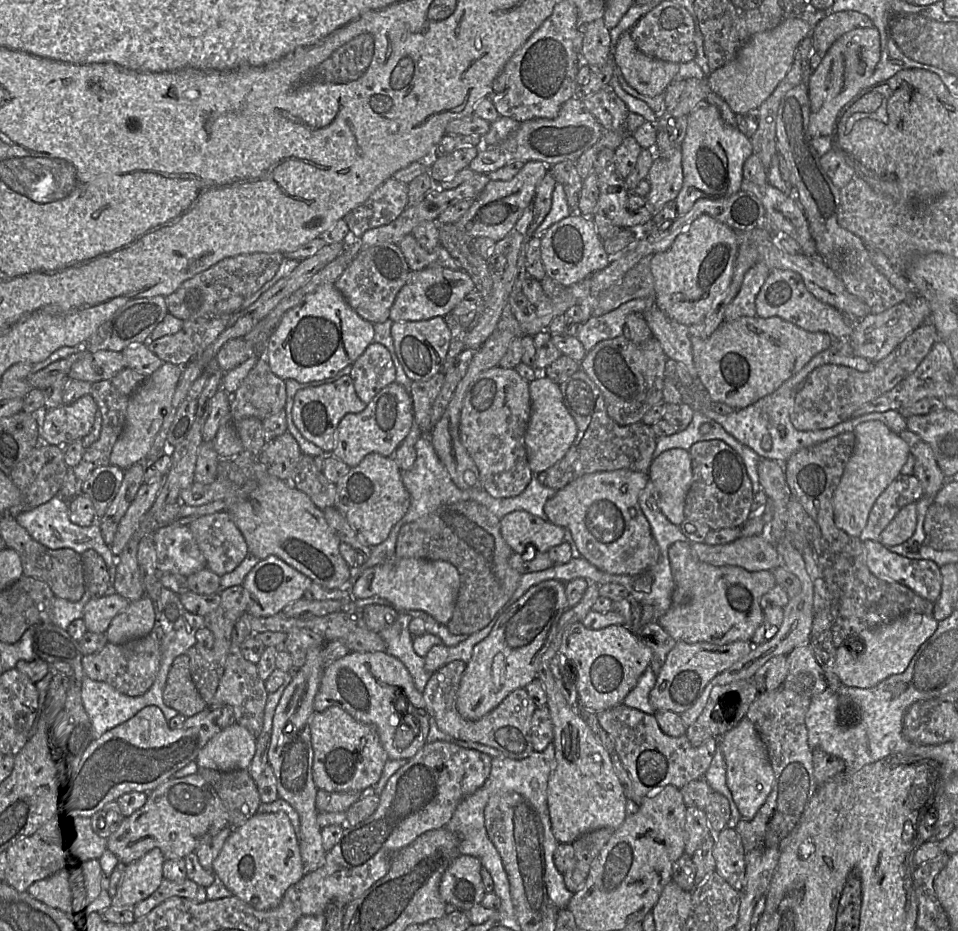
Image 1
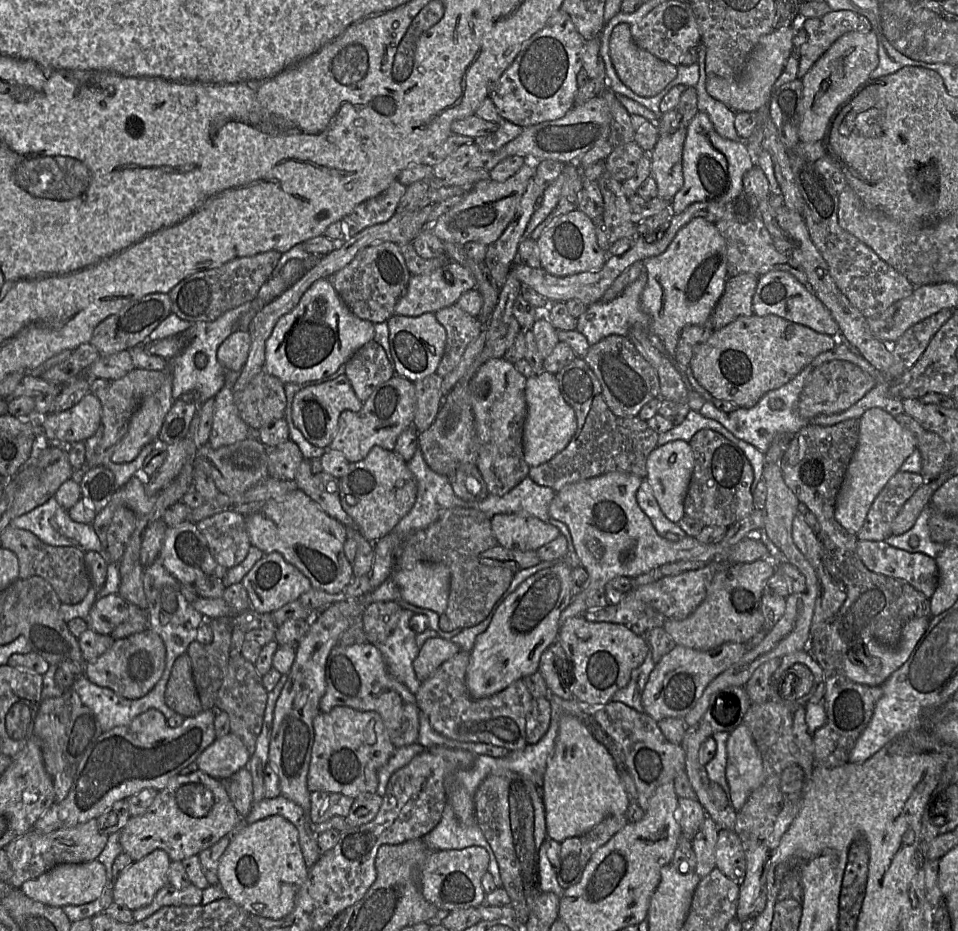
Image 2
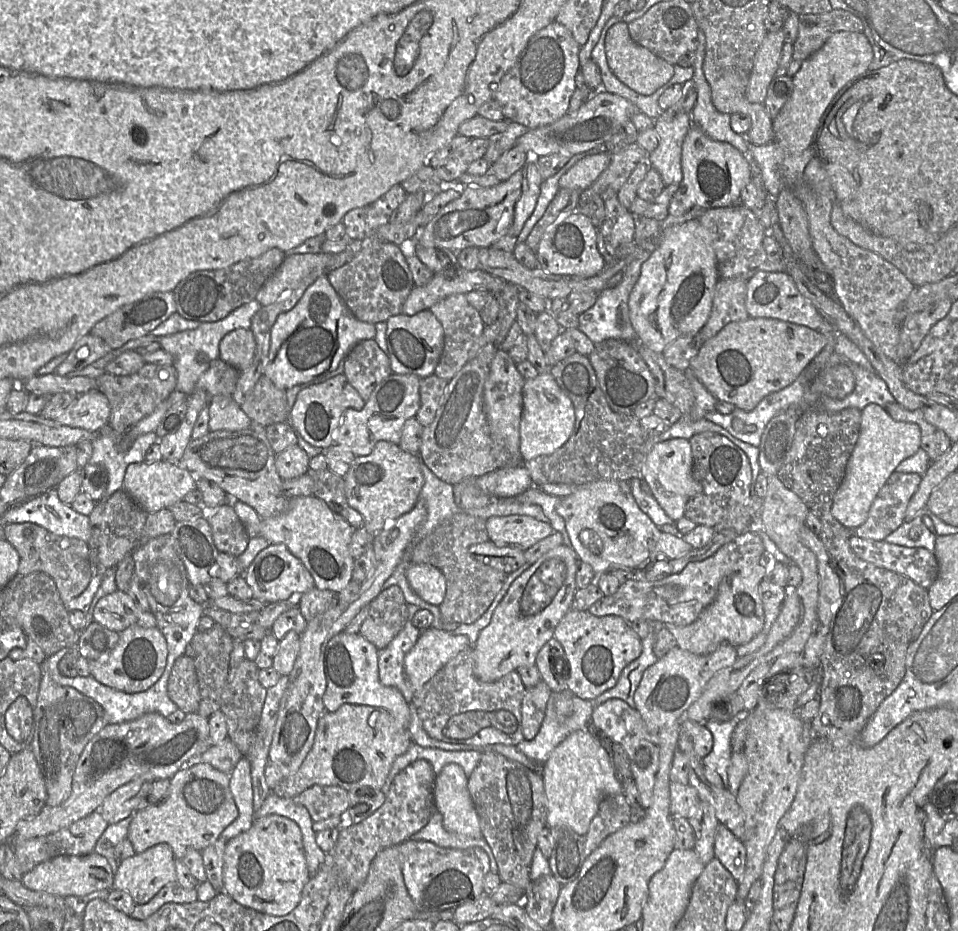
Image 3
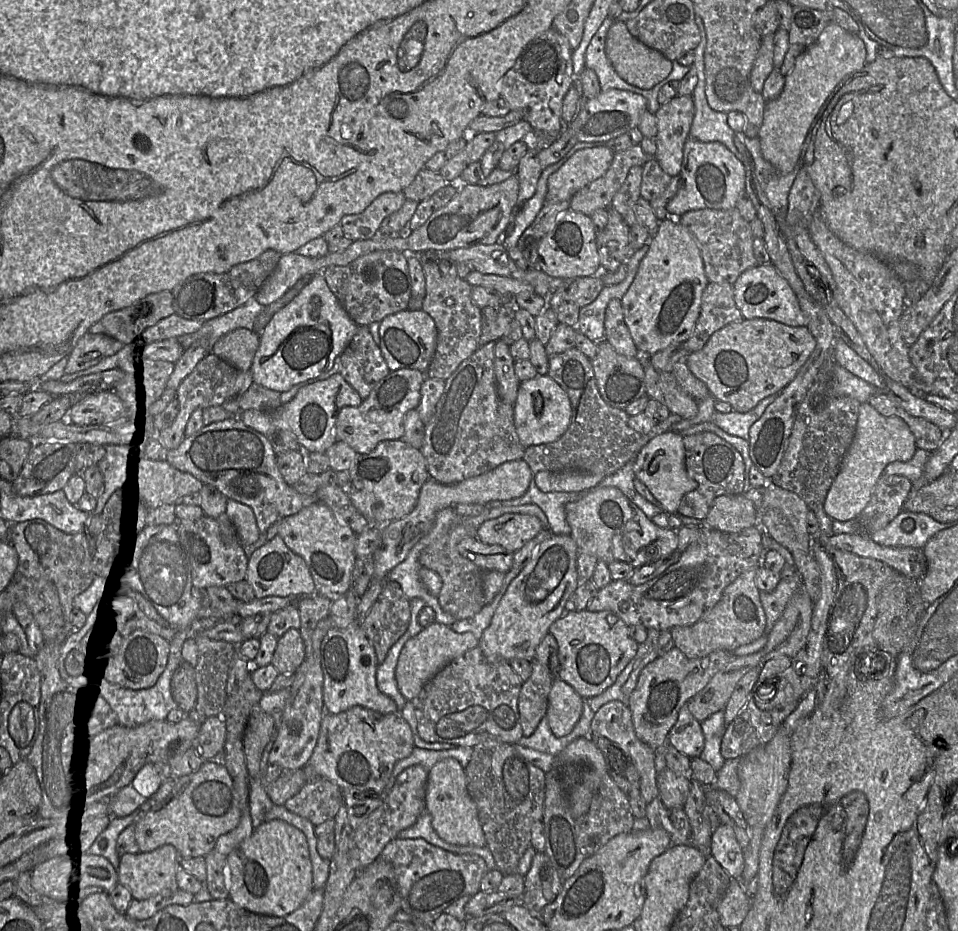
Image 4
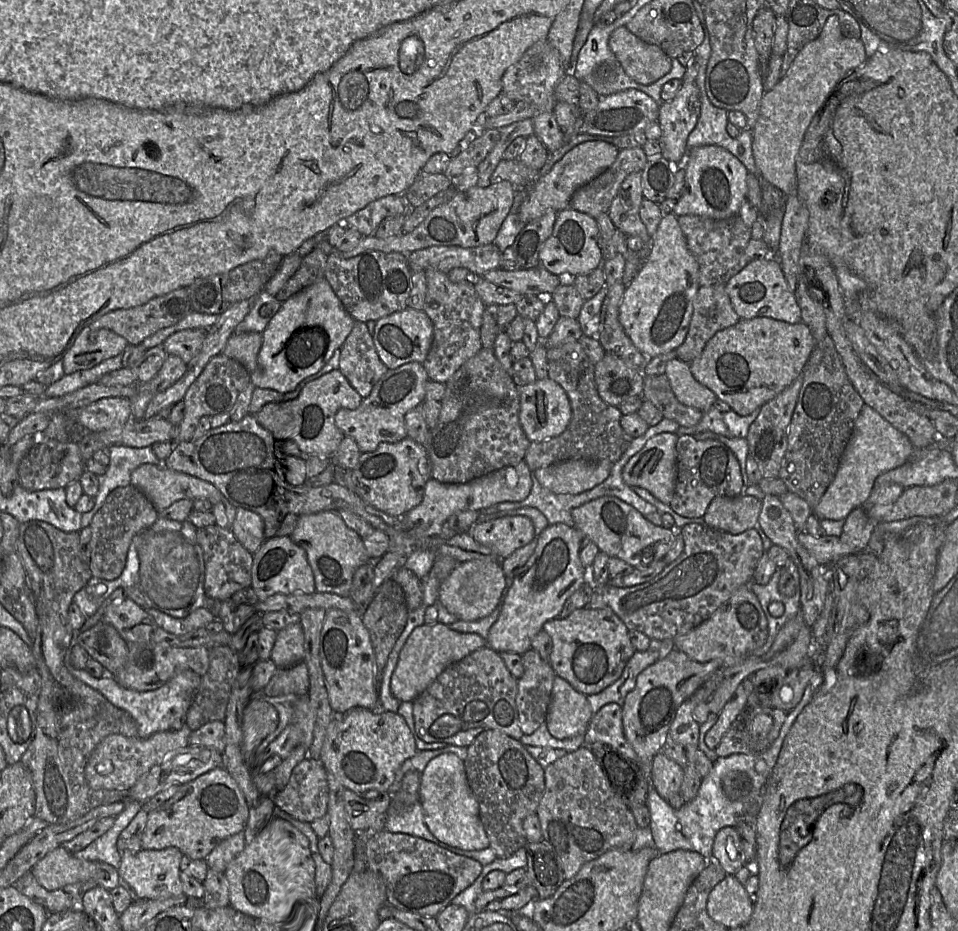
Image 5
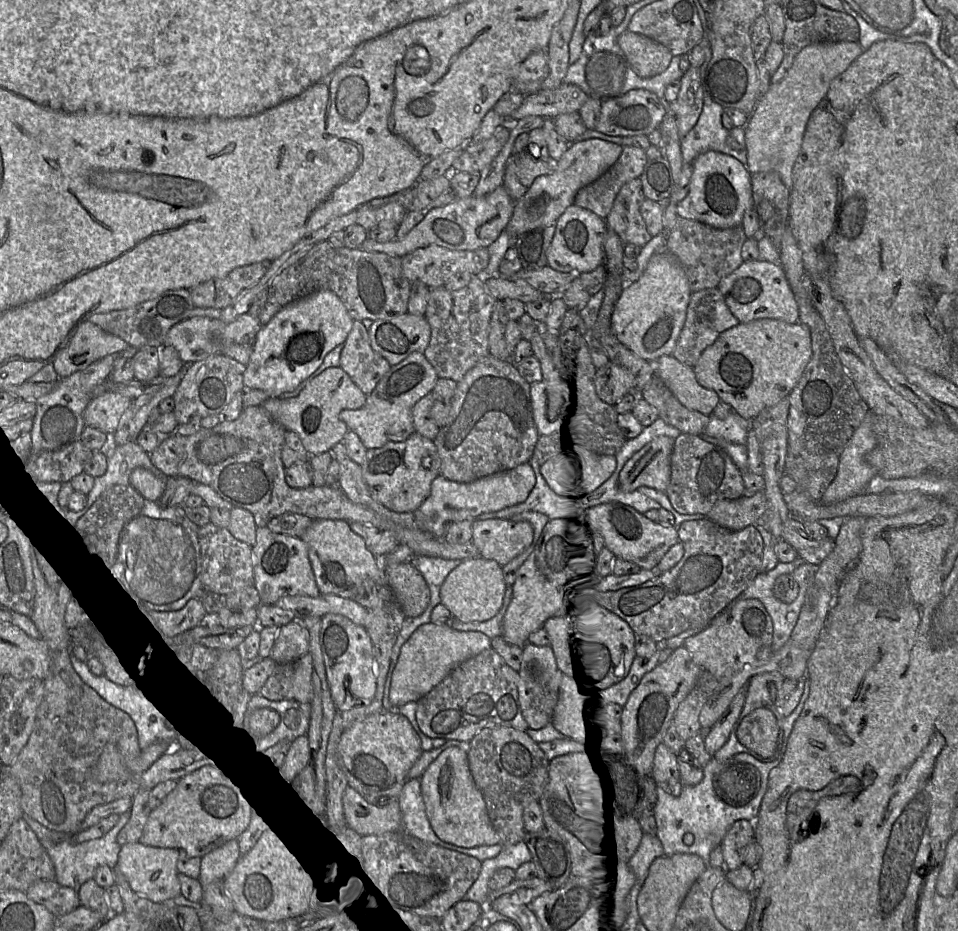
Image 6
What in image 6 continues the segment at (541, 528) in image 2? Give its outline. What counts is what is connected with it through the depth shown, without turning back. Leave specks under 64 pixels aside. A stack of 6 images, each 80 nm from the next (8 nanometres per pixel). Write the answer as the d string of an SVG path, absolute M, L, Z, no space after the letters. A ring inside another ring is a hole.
M508 519L473 520L472 543L479 556L504 566L533 542L533 530L527 521Z

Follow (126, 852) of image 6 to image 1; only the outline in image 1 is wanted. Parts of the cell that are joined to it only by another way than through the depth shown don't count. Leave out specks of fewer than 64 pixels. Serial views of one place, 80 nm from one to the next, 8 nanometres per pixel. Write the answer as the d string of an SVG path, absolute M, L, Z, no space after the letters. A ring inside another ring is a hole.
M153 848L141 859L126 865L116 895L112 898L115 908L133 909L150 897L160 886L165 857L160 849Z

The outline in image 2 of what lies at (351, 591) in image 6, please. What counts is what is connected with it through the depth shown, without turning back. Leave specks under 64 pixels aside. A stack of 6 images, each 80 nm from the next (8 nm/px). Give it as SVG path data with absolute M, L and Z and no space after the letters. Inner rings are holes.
M296 489L270 499L258 511L244 517L251 545L260 549L264 554L279 552L288 563L295 566L311 581L313 588L336 594L343 592L353 580L353 565L344 553L347 527L327 514L304 491Z

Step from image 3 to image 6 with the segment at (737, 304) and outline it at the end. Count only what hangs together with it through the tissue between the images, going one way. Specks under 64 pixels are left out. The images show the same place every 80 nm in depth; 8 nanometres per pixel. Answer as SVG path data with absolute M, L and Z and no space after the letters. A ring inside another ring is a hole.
M718 287L695 291L690 296L685 323L671 355L684 365L693 368L702 352L713 344L722 332L739 323L740 321L727 306L725 298Z

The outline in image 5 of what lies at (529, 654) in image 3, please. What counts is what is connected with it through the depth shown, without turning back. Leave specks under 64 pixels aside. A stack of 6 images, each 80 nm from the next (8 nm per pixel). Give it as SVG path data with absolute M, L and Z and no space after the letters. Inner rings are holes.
M549 524L537 537L537 545L526 564L515 575L502 610L491 626L487 646L494 651L523 655L543 625L558 618L566 600L589 580L589 570L579 558L584 538L575 527Z

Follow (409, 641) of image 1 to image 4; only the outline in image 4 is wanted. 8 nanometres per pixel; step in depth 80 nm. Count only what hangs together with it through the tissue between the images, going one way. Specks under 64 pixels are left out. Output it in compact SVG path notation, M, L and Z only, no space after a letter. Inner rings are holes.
M420 598L410 600L410 623L408 629L390 648L385 660L377 667L377 687L383 694L395 701L398 711L400 711L408 702L399 691L395 678L398 659L407 641L423 629L423 627L419 624L418 616L425 606L426 603Z

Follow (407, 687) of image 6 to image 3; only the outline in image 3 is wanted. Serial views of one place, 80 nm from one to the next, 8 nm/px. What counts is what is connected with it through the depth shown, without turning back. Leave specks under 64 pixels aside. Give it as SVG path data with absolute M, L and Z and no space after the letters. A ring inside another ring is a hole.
M433 627L423 630L404 659L405 677L413 693L419 692L459 652L471 647L465 635Z

